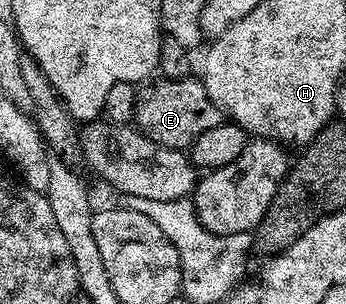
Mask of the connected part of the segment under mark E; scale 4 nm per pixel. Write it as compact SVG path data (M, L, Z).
M163 77L159 81L160 83L152 82L150 85L138 88L133 118L134 126L141 134L162 147L190 148L191 143L197 141L197 137L201 137L201 133L205 133L205 129L213 129L221 121L219 106L211 100L205 85L198 78L167 79Z

